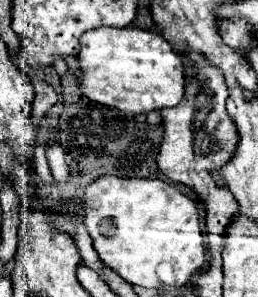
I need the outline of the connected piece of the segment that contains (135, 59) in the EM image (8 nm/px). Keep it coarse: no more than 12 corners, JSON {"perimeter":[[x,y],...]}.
{"perimeter":[[135,26],[79,38],[83,96],[127,114],[175,106],[171,44]]}

